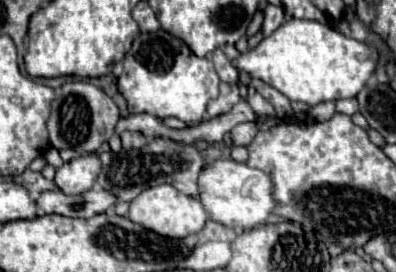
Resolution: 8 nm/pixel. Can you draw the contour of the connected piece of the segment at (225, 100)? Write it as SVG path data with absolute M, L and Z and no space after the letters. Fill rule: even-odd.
M220 84L220 96L216 100L212 100L208 104L208 114L214 118L218 114L226 114L226 110L232 110L234 104L238 104L240 98L240 90L234 84Z

